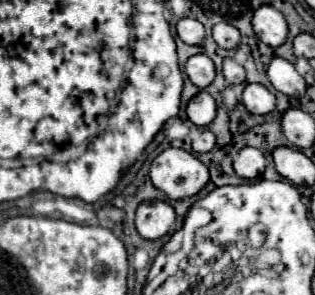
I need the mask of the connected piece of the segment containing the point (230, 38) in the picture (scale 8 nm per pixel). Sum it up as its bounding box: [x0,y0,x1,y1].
[213,22,241,50]

